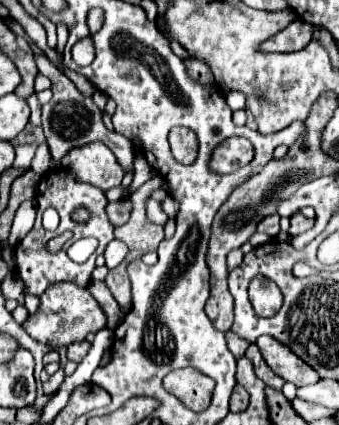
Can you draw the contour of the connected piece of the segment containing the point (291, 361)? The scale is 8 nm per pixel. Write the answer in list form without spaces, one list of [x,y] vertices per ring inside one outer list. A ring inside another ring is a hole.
[[[261,335],[257,339],[257,345],[259,345],[261,355],[267,361],[267,365],[285,381],[291,381],[297,387],[303,387],[303,385],[317,383],[321,379],[317,375],[317,371],[313,371],[313,367],[309,367],[303,359],[293,355],[293,351],[289,351],[289,347],[285,347],[277,339],[273,339],[269,335]]]

